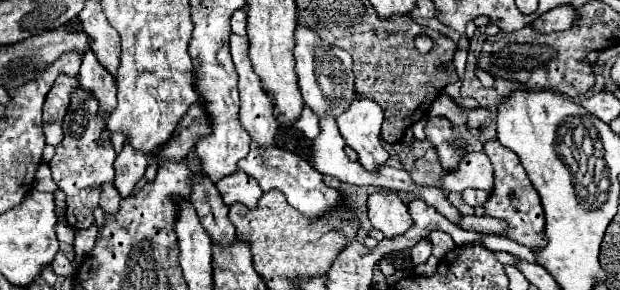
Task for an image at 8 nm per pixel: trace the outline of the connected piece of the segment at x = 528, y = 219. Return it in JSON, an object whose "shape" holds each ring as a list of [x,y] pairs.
{"shape":[[[488,140],[484,144],[484,154],[490,158],[494,166],[494,190],[490,192],[490,198],[484,202],[484,216],[492,216],[498,220],[508,222],[508,228],[502,236],[516,240],[518,244],[538,250],[546,244],[544,236],[544,210],[538,198],[538,192],[534,190],[532,182],[528,180],[528,174],[522,170],[522,164],[518,156],[512,150],[506,150],[498,140]]]}

